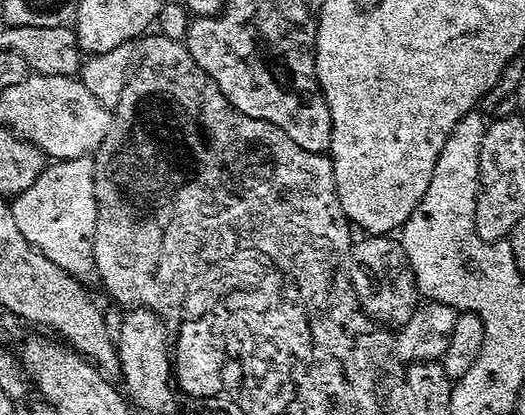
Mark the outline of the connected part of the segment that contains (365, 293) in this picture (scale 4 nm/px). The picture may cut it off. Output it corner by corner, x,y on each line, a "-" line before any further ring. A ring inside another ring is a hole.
367,234
366,239
351,242
350,250
350,275
352,276
352,285
357,289
358,303
363,307
365,314
377,319
383,325
401,325
407,323
412,317
415,307
420,303
420,292
418,282
414,279
412,265
404,253
401,242
390,235
372,235

